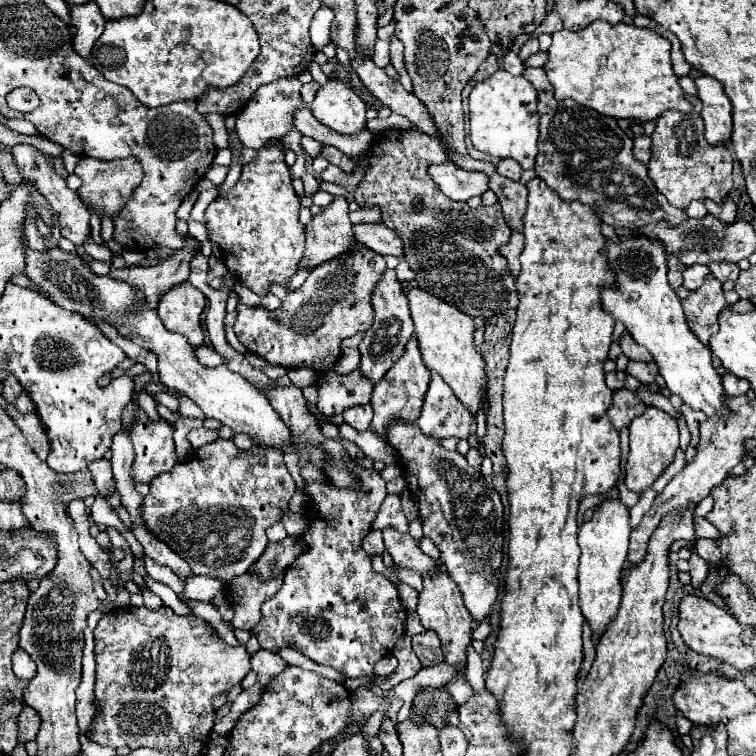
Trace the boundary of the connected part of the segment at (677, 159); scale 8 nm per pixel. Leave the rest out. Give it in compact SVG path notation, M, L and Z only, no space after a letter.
M691 99L693 111L681 115L675 110L664 111L657 119L653 132L653 153L649 161L649 177L653 179L659 193L667 197L673 207L687 209L691 201L725 201L733 187L731 169L733 159L725 145L707 145L703 137L703 119L701 119L701 101Z

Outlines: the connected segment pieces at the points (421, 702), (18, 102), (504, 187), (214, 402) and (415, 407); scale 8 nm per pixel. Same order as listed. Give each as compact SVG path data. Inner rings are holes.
M445 685L439 689L423 689L415 695L415 713L419 713L419 709L423 709L423 713L427 713L427 717L431 717L431 721L435 721L437 729L441 731L441 727L447 723L447 711L455 709L455 705L451 705L451 697L447 697Z
M21 87L21 89L13 89L6 97L7 105L11 109L17 109L17 111L29 111L31 107L37 107L39 105L39 97L33 89L29 87Z
M447 153L449 161L455 161L455 165L463 165L463 169L475 169L475 171L483 171L489 175L489 189L497 195L503 217L507 221L507 225L513 231L521 231L523 229L523 213L527 207L527 187L519 181L511 181L501 177L495 171L495 165L485 163L485 161L475 161L473 157L455 157L455 153Z
M23 239L23 243L25 243L25 261L27 261L25 277L33 281L47 295L49 301L53 301L55 305L67 311L83 315L91 323L109 321L109 325L115 327L125 339L131 339L139 347L153 351L159 361L159 367L157 367L159 381L171 389L183 391L191 401L195 401L195 405L205 413L205 417L217 419L223 425L229 425L235 433L251 435L251 439L257 445L277 447L283 453L291 449L297 455L301 453L301 449L305 449L313 457L313 463L327 471L331 485L351 487L351 489L359 487L359 481L355 479L353 473L349 473L345 463L329 463L325 461L325 453L317 445L297 443L295 437L289 433L287 425L281 423L281 417L275 413L267 397L259 389L255 389L249 381L245 381L239 373L233 373L227 365L213 367L213 369L201 365L195 357L195 347L189 345L187 337L165 329L161 317L157 315L157 309L151 309L147 305L141 289L135 289L133 285L125 281L113 279L111 275L97 277L85 265L79 253L67 253L67 251L61 251L59 247L47 249L47 251L35 251L27 245L27 239Z
M413 335L405 345L403 357L399 357L393 363L393 367L383 375L383 379L375 383L373 397L371 397L371 407L375 411L373 421L371 421L371 431L377 437L381 437L383 441L387 441L387 427L391 423L395 423L395 421L417 423L419 409L423 405L423 397L425 397L427 387L429 387L429 381L431 381L431 371L425 367L423 359L421 359L421 353L419 353L419 343Z

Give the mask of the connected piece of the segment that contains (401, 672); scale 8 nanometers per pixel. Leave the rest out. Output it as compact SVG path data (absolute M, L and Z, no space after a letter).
M403 635L403 637L401 637L399 645L395 645L395 649L393 649L393 655L395 655L397 661L399 661L397 669L395 669L389 677L385 677L385 679L379 681L379 687L383 689L385 695L387 695L395 685L399 685L401 681L413 677L413 675L421 669L421 663L419 663L417 655L415 655L413 649L411 649L411 637L409 637L409 635Z

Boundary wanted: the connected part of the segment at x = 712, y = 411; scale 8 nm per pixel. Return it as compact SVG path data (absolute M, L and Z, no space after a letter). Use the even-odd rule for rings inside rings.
M635 237L621 243L607 241L605 255L617 273L617 287L603 289L603 309L609 309L615 319L623 321L633 339L651 351L671 393L677 393L683 403L687 403L691 409L703 411L707 417L727 415L721 377L711 365L711 349L697 341L687 327L681 299L667 283L667 253L663 243L659 239L645 237Z

